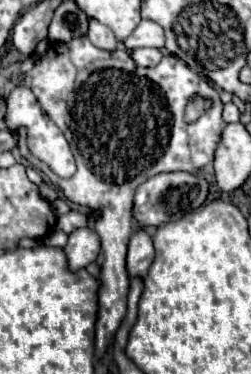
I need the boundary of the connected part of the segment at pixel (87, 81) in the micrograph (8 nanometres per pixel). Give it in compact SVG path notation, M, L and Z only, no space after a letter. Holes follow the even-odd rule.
M86 35L74 37L68 43L50 43L46 53L36 59L34 67L24 73L22 85L32 89L42 109L66 135L78 171L70 179L60 179L52 175L46 165L38 165L38 159L34 159L26 147L26 131L18 133L18 149L22 157L32 167L40 169L50 183L60 187L66 199L90 211L98 211L98 215L94 217L94 231L100 237L102 249L96 259L100 267L96 351L98 357L102 357L108 341L126 315L126 295L130 287L130 279L126 273L126 247L132 235L134 191L138 183L156 173L192 173L214 159L218 135L222 133L222 127L226 127L226 123L222 121L222 101L218 97L218 91L206 77L194 73L182 59L174 55L164 55L164 59L156 67L136 68L136 63L130 57L126 61L116 59L116 53L94 47ZM196 95L202 99L210 99L212 105L196 123L188 125L184 121L184 109Z

